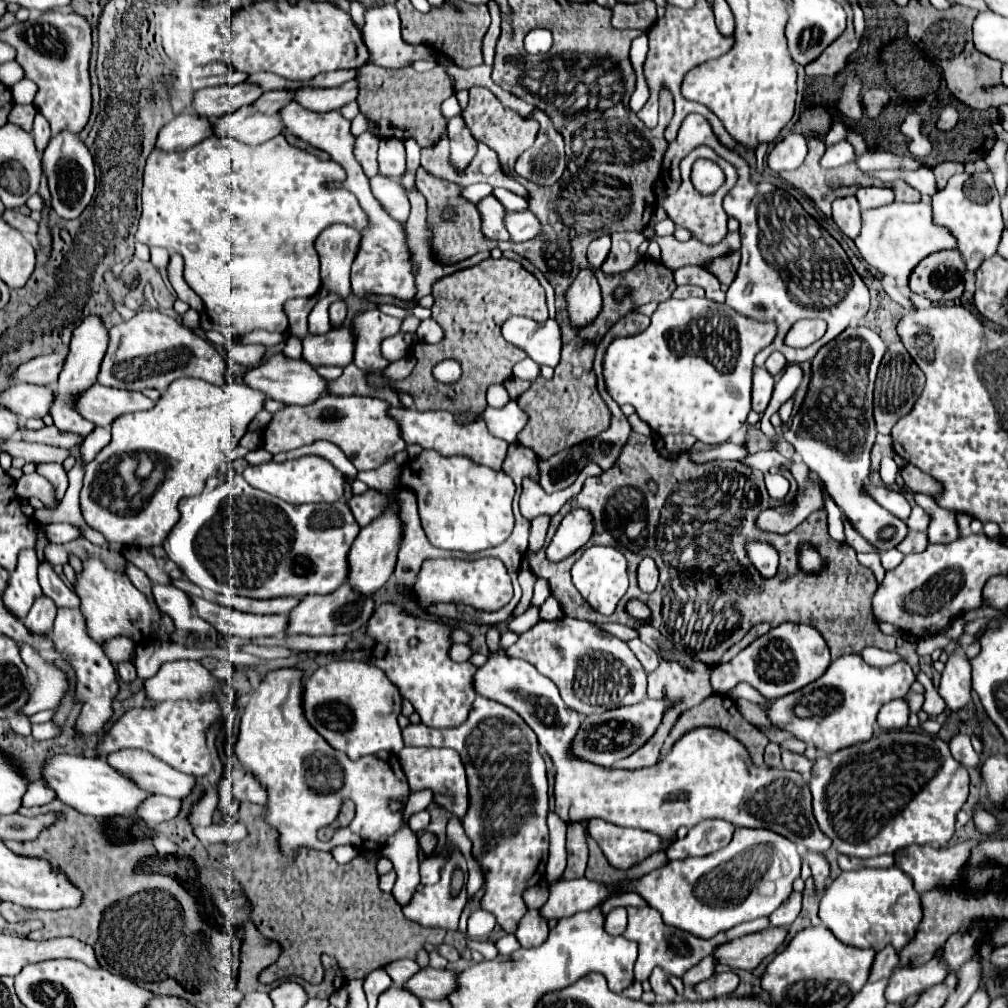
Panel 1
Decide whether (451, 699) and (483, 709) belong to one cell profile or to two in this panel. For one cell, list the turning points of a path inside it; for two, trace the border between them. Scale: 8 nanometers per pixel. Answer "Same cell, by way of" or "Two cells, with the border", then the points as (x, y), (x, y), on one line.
Two cells, with the border (421, 722), (434, 729), (453, 729), (459, 727), (464, 721), (467, 721), (477, 696)

